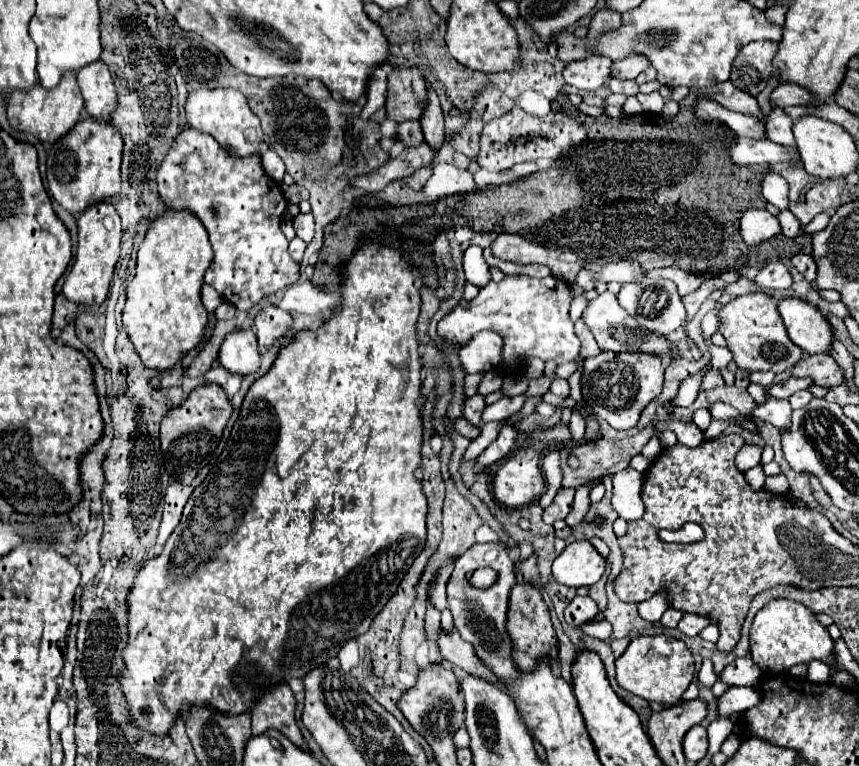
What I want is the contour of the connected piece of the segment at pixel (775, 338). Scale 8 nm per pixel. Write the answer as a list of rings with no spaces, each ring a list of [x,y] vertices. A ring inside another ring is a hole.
[[[763,291],[737,297],[731,303],[723,305],[719,309],[719,319],[721,319],[719,331],[727,339],[727,347],[731,349],[737,367],[743,371],[783,373],[789,371],[803,357],[803,351],[787,337],[785,325],[781,323],[781,315],[777,311],[773,297]]]

